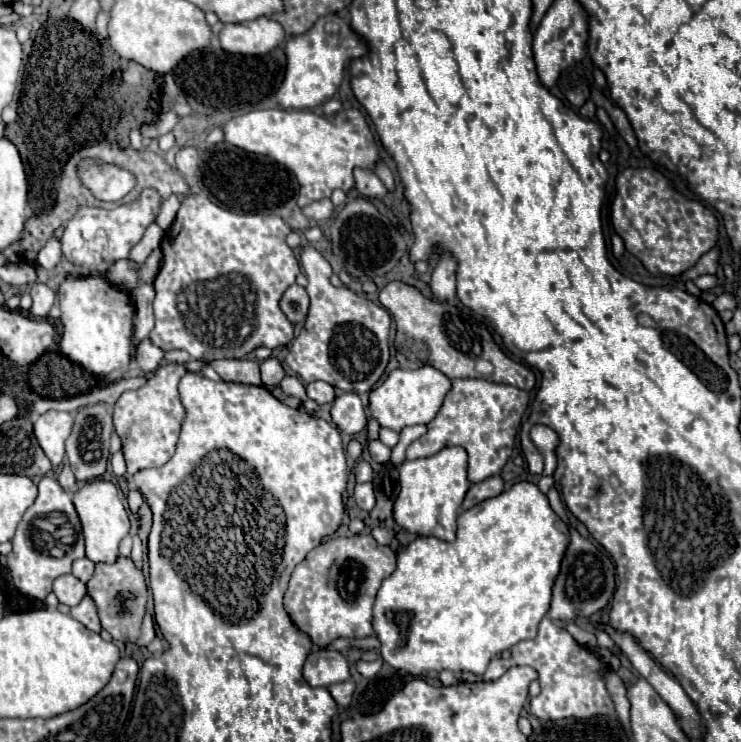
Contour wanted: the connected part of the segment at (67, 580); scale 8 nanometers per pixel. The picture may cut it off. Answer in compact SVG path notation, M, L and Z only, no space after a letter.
M66 574L54 580L54 594L62 604L72 608L84 598L86 584L80 584L80 580L76 580L72 574Z

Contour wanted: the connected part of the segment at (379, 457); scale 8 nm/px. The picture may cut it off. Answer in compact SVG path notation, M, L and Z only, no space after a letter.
M368 440L368 450L374 462L388 462L390 460L390 448L384 446L380 440Z

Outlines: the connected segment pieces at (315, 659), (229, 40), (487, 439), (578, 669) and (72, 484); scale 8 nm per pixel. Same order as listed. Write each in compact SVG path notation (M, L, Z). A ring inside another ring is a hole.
M316 650L306 658L304 680L312 688L328 688L330 684L344 682L350 678L348 660L340 652Z
M260 16L250 22L224 24L218 38L222 48L230 54L262 56L272 52L284 40L284 28L274 20Z
M452 380L452 388L444 398L436 418L428 424L428 432L414 440L408 448L408 460L428 458L438 454L442 448L460 446L468 452L468 480L472 484L482 482L494 474L500 474L510 454L498 454L500 448L512 448L520 430L522 414L530 402L528 392L508 386L494 384L488 380Z
M548 616L540 622L536 638L524 640L512 646L512 658L494 658L484 672L484 680L498 680L512 666L532 666L540 674L540 696L530 700L530 712L542 720L562 720L562 718L590 718L594 714L614 714L614 702L604 686L604 664L580 646L566 628L558 628Z
M68 464L62 466L62 470L60 470L60 474L58 474L58 482L60 482L60 486L62 486L64 490L68 490L68 492L72 492L72 490L76 488L76 478L74 478L74 474L72 474L72 470L70 470Z

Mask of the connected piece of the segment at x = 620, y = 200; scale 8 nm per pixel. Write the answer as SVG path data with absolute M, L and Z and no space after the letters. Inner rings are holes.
M626 168L616 178L616 198L612 204L612 224L622 236L626 250L634 254L650 274L680 276L690 270L702 254L712 250L718 242L718 220L710 208L698 200L688 200L674 190L672 182L656 168Z

